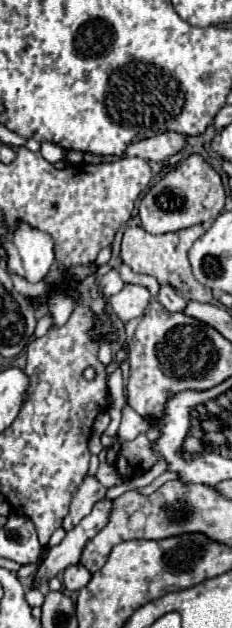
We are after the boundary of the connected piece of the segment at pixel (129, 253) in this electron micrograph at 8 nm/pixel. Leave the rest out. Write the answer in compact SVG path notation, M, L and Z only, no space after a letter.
M129 226L123 234L121 242L121 260L137 274L149 274L157 278L159 284L169 284L177 294L181 294L187 300L197 300L197 302L211 302L211 290L203 284L199 284L191 272L187 252L193 246L193 242L205 232L203 226L191 226L183 228L177 232L167 232L167 234L149 234L141 226Z

